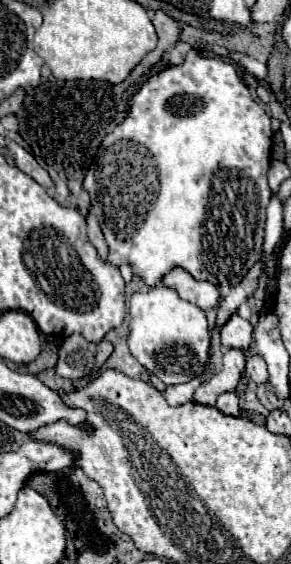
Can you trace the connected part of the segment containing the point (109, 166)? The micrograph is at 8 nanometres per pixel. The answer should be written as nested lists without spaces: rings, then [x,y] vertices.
[[[192,48],[186,54],[184,64],[180,66],[168,66],[162,72],[154,74],[148,82],[142,84],[142,88],[132,98],[132,108],[124,122],[110,132],[102,144],[100,152],[96,154],[96,162],[88,170],[88,176],[84,178],[84,188],[88,190],[92,198],[90,210],[100,220],[102,232],[108,242],[108,260],[116,266],[130,264],[132,272],[144,278],[148,286],[156,286],[162,276],[174,268],[182,266],[186,272],[190,272],[196,280],[206,280],[220,290],[228,290],[242,282],[242,278],[248,274],[248,270],[256,264],[262,252],[262,238],[264,238],[264,220],[266,220],[266,206],[270,202],[270,188],[266,182],[266,174],[270,168],[270,150],[272,150],[272,128],[270,128],[270,116],[266,110],[250,96],[244,80],[238,76],[236,66],[218,58],[206,58],[198,48]]]

